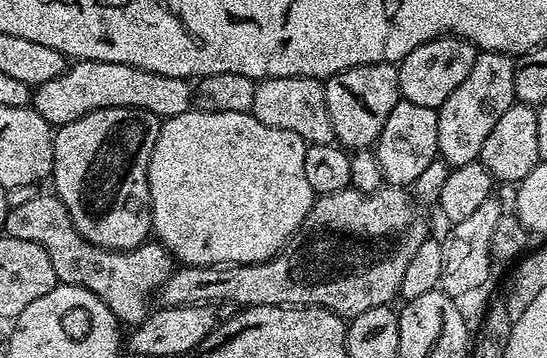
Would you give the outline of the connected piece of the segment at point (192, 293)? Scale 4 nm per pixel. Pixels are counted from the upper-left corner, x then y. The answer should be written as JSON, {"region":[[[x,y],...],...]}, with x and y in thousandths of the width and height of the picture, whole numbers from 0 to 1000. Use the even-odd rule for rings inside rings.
{"region":[[[644,517],[620,539],[605,539],[574,553],[572,581],[561,595],[554,628],[528,665],[527,679],[506,709],[484,723],[477,735],[391,735],[388,746],[349,746],[331,740],[316,760],[316,771],[300,791],[291,816],[291,835],[303,858],[358,858],[364,846],[424,846],[435,860],[452,858],[596,858],[600,869],[625,885],[644,885],[656,874],[671,874],[671,863],[686,863],[717,849],[733,821],[737,796],[737,763],[744,763],[744,740],[751,740],[751,718],[766,698],[766,684],[786,665],[788,645],[777,626],[777,612],[768,601],[764,570],[753,542],[737,522],[715,522],[698,517],[689,534],[671,539],[656,536]]]}

